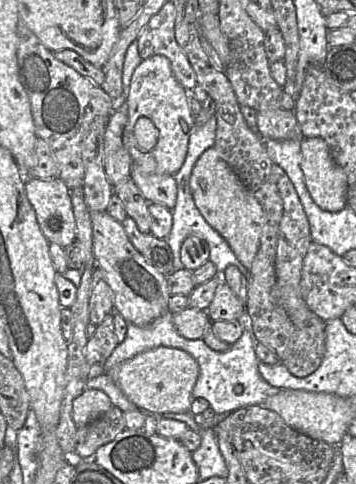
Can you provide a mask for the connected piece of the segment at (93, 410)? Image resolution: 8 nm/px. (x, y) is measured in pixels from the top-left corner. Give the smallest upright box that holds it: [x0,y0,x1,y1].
[72,390,113,428]

